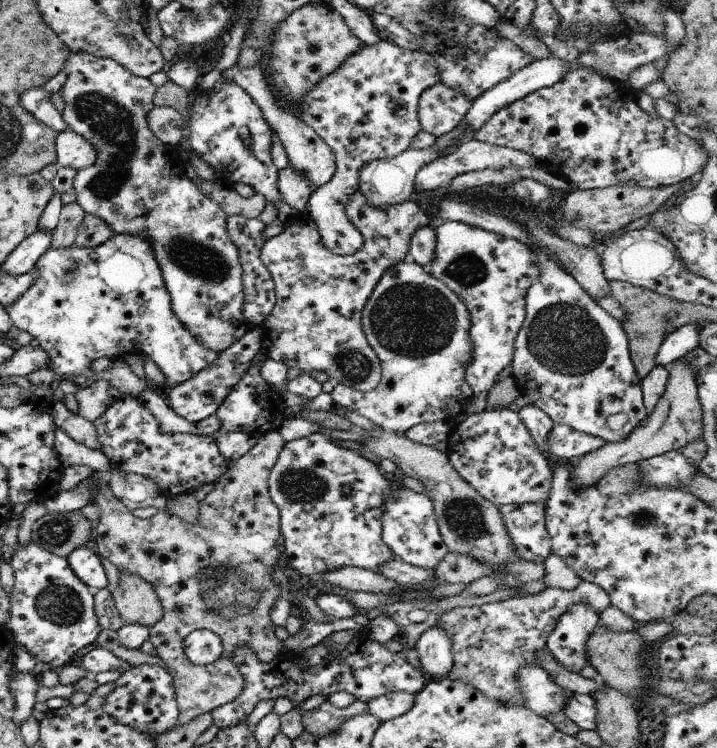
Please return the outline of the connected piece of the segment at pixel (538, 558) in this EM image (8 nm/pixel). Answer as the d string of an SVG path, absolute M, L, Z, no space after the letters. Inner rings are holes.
M520 503L499 508L516 559L544 563L551 555L549 532L545 527L544 503Z

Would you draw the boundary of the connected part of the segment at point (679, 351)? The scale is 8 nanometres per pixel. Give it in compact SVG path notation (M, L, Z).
M688 323L667 334L658 349L656 364L666 367L670 362L680 359L687 352L698 347L700 331L698 323Z

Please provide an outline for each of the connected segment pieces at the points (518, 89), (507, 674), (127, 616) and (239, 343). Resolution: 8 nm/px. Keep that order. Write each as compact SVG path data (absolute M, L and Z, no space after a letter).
M549 57L547 59L536 59L532 64L525 66L522 70L515 72L510 78L499 82L494 85L490 90L481 94L474 102L472 102L469 111L466 113L464 119L469 124L469 130L464 137L459 139L459 144L466 138L474 138L475 132L500 108L509 104L512 104L515 100L524 98L528 93L535 90L551 87L559 80L564 78L564 75L568 72L569 64L565 63L558 57Z
M583 581L571 591L547 588L533 595L520 595L481 606L456 607L444 612L436 626L445 630L451 642L453 667L449 678L462 681L508 707L525 705L516 680L517 672L522 667L538 665L537 653L545 650L548 637L557 627L560 617L575 604L585 603L597 613L611 606L603 588Z
M121 573L120 586L111 593L126 625L153 627L163 617L163 606L151 584L136 575Z
M253 326L251 330L248 330L234 344L231 344L230 348L223 350L212 364L198 371L192 378L185 380L183 383L165 389L165 398L169 403L169 407L178 416L192 424L199 423L201 420L215 414L218 406L228 396L228 392L233 390L253 364L252 358L259 352L262 352L262 339L262 328L260 326Z

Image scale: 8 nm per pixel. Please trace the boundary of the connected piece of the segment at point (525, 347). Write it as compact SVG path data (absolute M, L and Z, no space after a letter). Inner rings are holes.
M459 196L435 199L423 207L434 228L448 221L460 221L516 239L535 254L539 267L538 282L532 284L526 291L525 319L515 338L513 361L510 364L518 388L527 395L532 405L543 410L554 424L568 425L574 430L599 436L606 443L623 441L635 428L645 423L649 414L643 403L642 380L637 375L632 362L629 342L621 322L610 316L562 265L539 249L539 246L531 239L524 223L502 213L493 212L479 202ZM616 414L624 414L626 423L622 428L612 430L607 426L606 420L608 416L616 416Z

